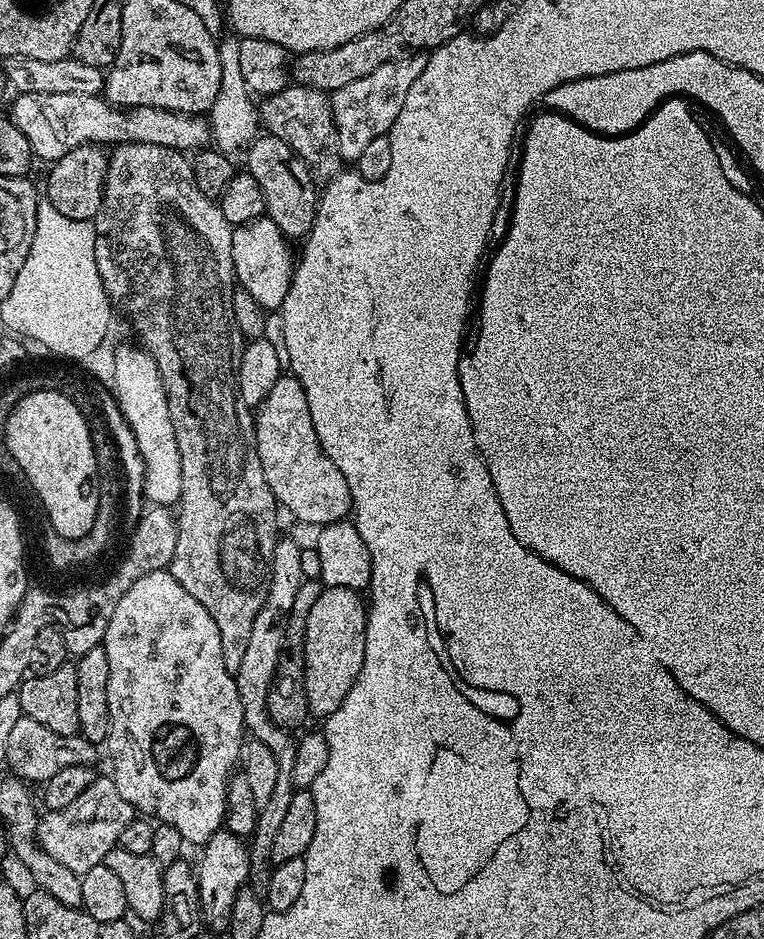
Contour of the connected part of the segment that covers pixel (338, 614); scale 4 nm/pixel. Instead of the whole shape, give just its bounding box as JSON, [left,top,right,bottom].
[304,587,366,718]

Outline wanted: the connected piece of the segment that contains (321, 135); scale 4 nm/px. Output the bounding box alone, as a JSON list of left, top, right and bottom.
[258,82,338,166]

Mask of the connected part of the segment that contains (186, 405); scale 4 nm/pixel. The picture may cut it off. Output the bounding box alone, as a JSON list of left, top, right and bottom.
[95,144,278,673]

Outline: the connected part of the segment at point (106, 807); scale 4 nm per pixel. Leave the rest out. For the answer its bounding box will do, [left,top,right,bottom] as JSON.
[36,778,137,874]

